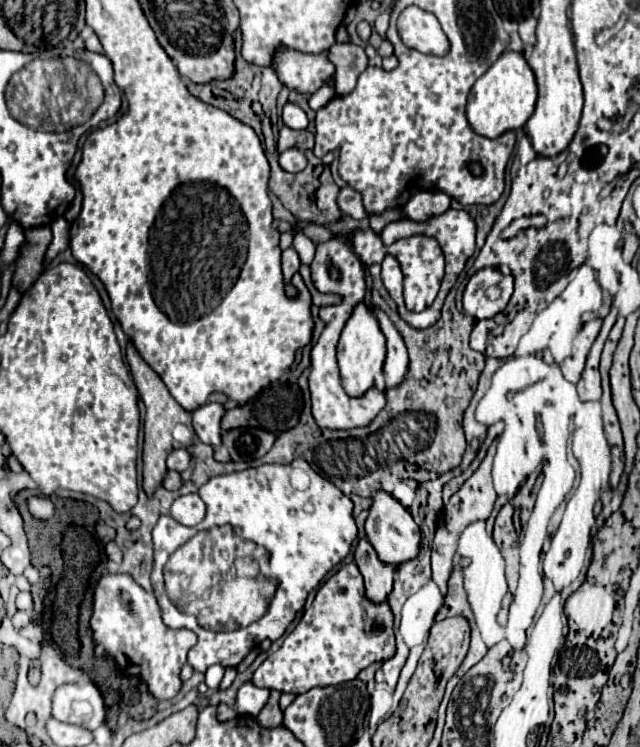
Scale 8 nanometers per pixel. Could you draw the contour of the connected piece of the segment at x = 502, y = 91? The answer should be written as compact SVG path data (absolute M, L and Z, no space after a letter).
M507 50L495 64L475 82L467 102L467 120L471 128L487 138L497 138L507 130L517 130L525 126L535 110L537 102L537 82L531 66L527 64L523 52Z

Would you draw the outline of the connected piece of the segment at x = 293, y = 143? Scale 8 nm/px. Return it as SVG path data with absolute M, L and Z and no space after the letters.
M283 126L279 132L279 140L277 140L277 148L279 152L287 150L287 148L299 148L299 150L309 150L313 148L313 134L307 130L291 130L289 126Z

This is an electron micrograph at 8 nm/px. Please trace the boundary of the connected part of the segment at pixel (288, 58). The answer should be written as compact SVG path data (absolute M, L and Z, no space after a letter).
M277 50L275 72L279 80L291 90L313 94L335 74L335 68L331 62L327 62L325 52L315 56L297 50Z

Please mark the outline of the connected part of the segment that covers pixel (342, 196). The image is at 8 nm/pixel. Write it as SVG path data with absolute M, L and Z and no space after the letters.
M349 186L339 192L337 204L339 204L339 208L343 210L343 214L347 214L347 216L351 216L351 218L355 218L355 220L367 218L367 210L365 210L365 206L363 206L363 202L361 202L361 198L359 198L359 192L351 190Z

